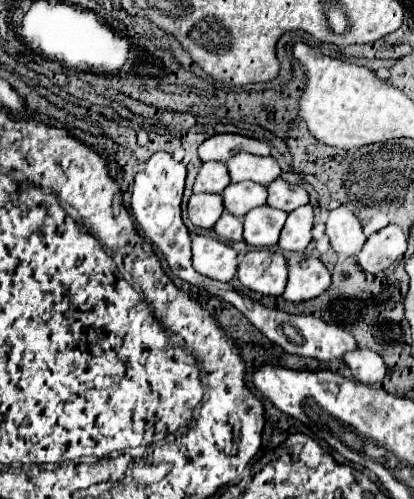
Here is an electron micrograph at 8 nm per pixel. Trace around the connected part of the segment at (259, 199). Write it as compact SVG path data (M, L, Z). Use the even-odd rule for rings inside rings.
M242 181L242 183L230 183L226 191L222 193L224 207L228 213L236 217L244 217L250 209L260 207L266 203L266 187L252 183L252 181Z

